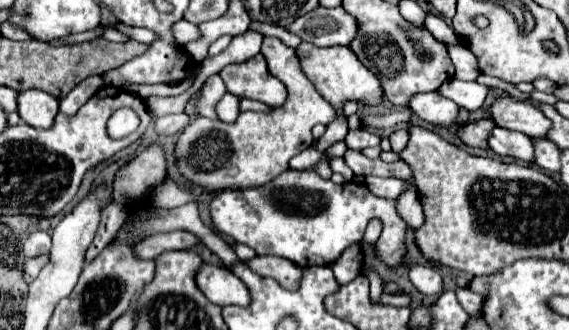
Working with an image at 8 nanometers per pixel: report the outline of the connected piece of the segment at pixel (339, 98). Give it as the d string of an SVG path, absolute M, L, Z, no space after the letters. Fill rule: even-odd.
M303 42L297 50L297 56L301 60L301 68L307 74L307 78L315 84L319 94L335 108L336 118L327 126L323 138L313 142L313 148L323 152L329 144L343 140L347 135L347 120L343 120L343 116L341 116L341 110L343 110L345 102L357 102L357 104L365 104L369 108L375 108L375 106L383 104L383 94L385 92L383 92L383 86L379 84L379 80L375 78L375 74L371 74L371 70L367 70L357 56L351 54L351 50L347 46L319 48L319 46ZM343 122L345 122L345 126L343 126ZM338 123L341 129L337 129Z

